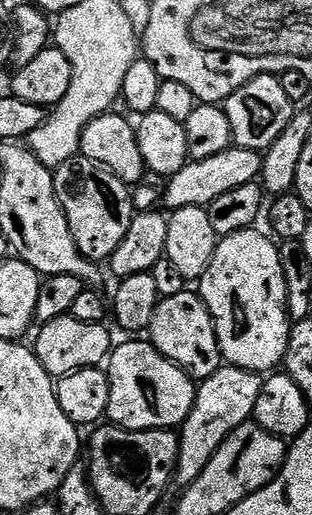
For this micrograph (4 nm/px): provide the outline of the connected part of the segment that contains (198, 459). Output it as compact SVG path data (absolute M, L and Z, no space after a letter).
M226 364L213 372L213 376L198 383L193 408L178 431L179 459L175 465L175 478L180 482L180 487L186 488L193 480L197 480L228 436L246 422L252 421L262 387L263 378L256 371Z

